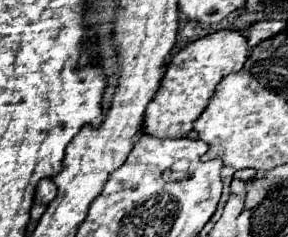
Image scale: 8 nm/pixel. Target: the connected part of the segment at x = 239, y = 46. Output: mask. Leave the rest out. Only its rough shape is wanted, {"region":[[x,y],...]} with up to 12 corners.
{"region":[[235,30],[189,42],[167,64],[143,132],[189,136],[249,58]]}

